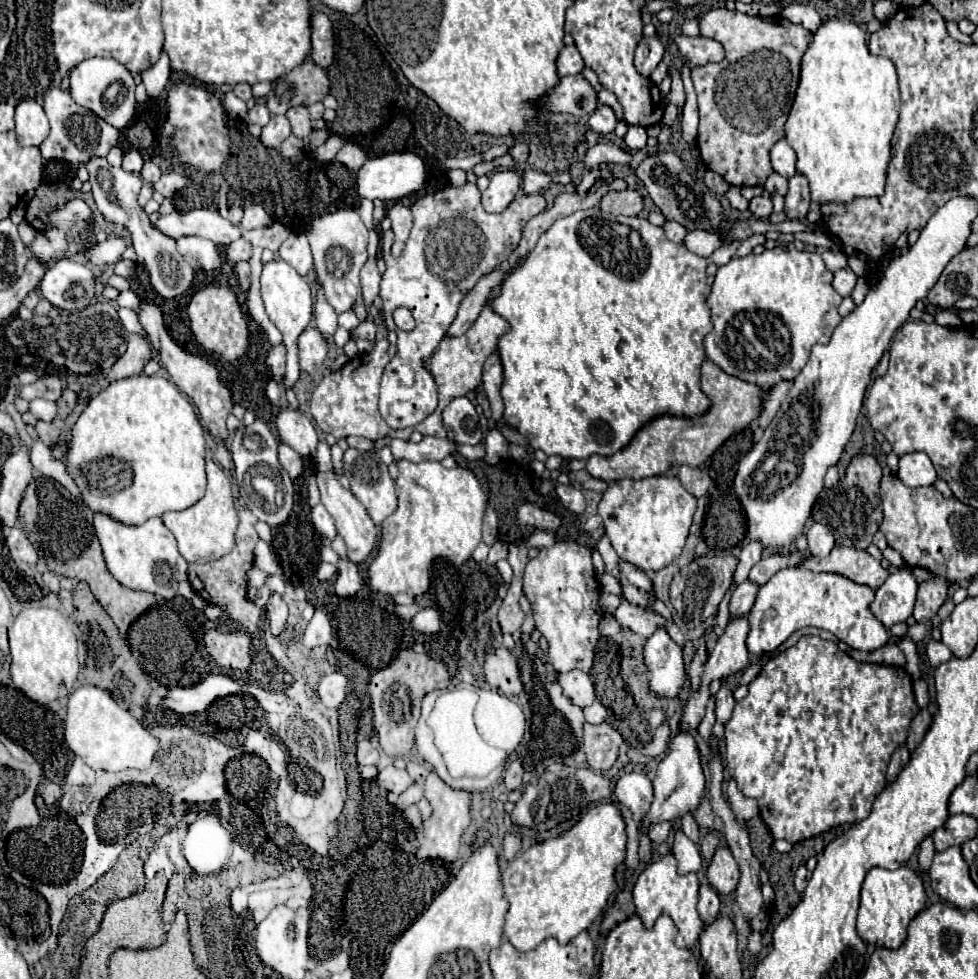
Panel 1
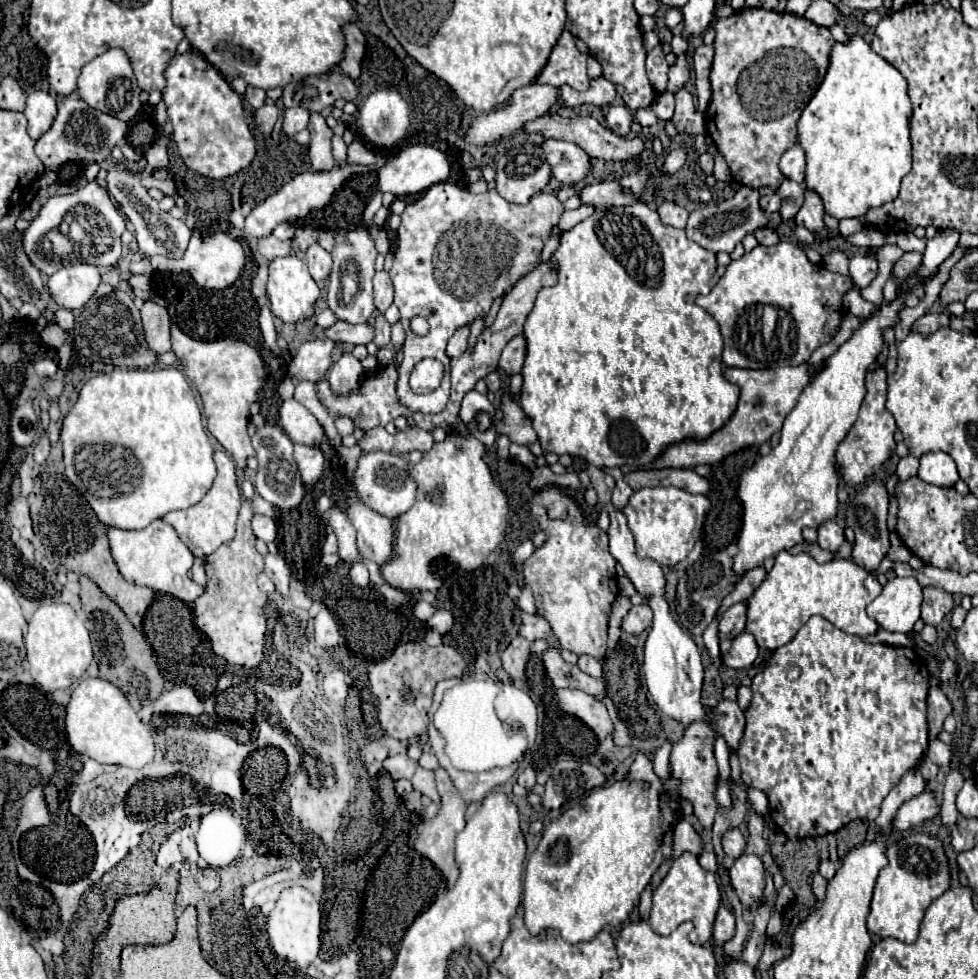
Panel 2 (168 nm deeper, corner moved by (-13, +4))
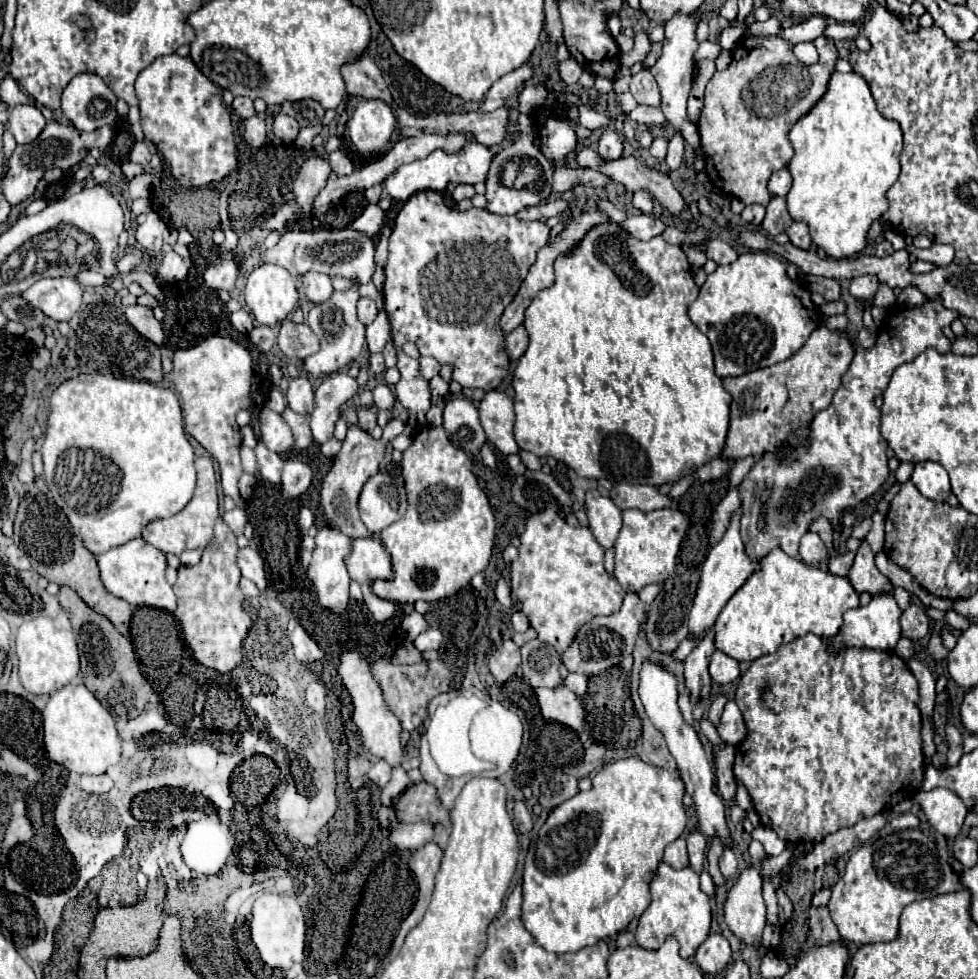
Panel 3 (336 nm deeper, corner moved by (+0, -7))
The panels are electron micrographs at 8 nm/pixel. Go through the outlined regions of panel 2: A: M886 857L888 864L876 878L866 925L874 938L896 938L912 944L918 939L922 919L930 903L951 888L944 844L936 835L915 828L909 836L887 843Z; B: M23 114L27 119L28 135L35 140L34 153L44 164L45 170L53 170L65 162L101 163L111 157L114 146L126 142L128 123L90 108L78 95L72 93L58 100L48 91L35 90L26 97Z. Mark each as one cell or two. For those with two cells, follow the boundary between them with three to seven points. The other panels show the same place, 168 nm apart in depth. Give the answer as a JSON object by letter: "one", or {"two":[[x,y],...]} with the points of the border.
{"A":"one","B":{"two":[[57,100],[56,115],[53,121],[48,129],[35,140]]}}

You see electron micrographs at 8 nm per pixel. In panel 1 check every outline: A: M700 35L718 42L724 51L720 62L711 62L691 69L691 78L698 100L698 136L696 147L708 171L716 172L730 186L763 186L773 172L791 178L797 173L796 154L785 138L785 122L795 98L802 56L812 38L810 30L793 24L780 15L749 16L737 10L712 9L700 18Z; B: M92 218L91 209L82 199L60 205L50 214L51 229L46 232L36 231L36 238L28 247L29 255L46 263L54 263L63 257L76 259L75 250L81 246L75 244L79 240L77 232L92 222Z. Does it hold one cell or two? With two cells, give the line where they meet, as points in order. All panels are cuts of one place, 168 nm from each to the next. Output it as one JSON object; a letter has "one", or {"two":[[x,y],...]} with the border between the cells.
{"A":{"two":[[784,137],[779,139],[769,151],[769,161],[774,171]]},"B":"one"}

